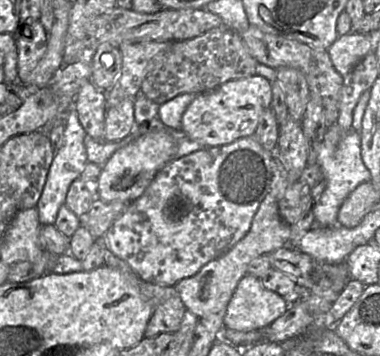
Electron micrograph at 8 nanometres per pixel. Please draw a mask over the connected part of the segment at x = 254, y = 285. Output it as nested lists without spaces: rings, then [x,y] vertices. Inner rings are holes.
[[[244,275],[223,313],[224,327],[238,331],[263,331],[289,307],[277,293],[263,287],[253,275]]]

